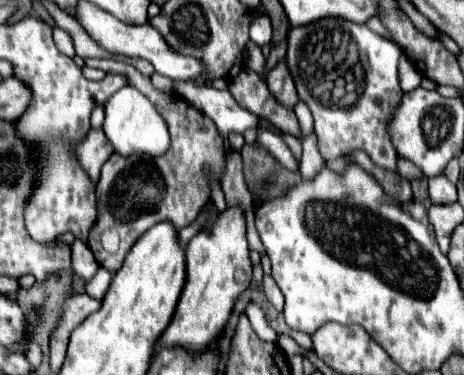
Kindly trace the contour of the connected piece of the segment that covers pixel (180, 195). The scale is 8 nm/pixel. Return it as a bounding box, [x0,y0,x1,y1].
[87,60,225,272]

